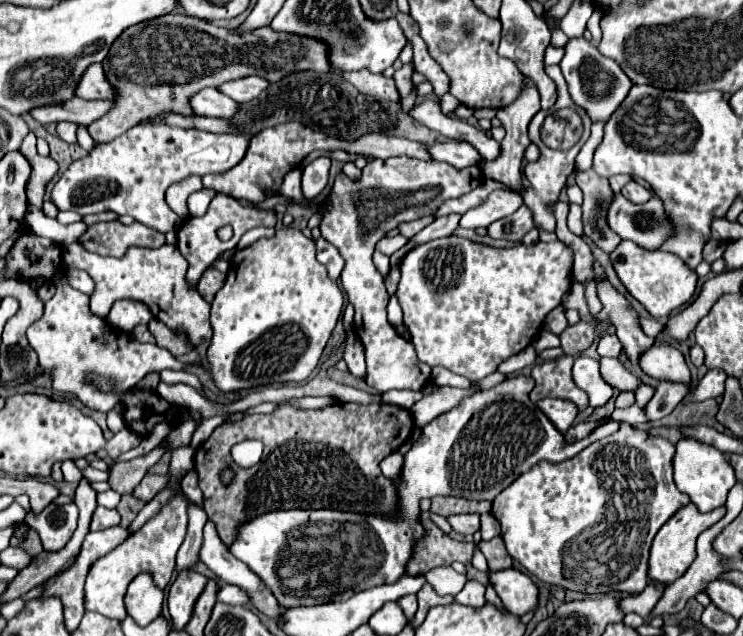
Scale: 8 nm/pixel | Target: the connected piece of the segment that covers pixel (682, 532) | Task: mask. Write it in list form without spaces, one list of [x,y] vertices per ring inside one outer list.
[[[691,502],[687,506],[683,506],[681,510],[677,510],[657,532],[657,536],[653,538],[653,546],[651,546],[651,558],[649,558],[649,578],[657,580],[657,582],[673,582],[677,580],[677,576],[685,574],[685,568],[689,568],[689,564],[693,562],[695,556],[695,540],[697,536],[711,528],[713,524],[717,524],[721,518],[725,516],[725,506],[717,508],[713,512],[701,514],[697,506],[693,506]]]

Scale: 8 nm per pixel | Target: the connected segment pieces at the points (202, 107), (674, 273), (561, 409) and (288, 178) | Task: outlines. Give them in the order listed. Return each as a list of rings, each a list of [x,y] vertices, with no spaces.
[[[203,88],[201,92],[189,98],[189,106],[197,116],[213,116],[213,118],[231,118],[233,112],[237,110],[237,102],[217,92],[217,88]]]
[[[621,240],[621,244],[611,252],[611,262],[627,292],[635,300],[639,300],[653,318],[669,316],[671,310],[687,304],[695,292],[697,274],[671,252],[661,252],[661,250],[651,252],[629,240]]]
[[[543,398],[537,402],[537,406],[545,412],[545,416],[563,434],[569,430],[569,426],[573,424],[573,420],[579,412],[579,408],[571,400],[561,400],[561,398]]]
[[[295,168],[295,170],[291,170],[285,174],[279,194],[289,196],[297,204],[305,204],[305,198],[301,194],[301,170],[299,168]]]

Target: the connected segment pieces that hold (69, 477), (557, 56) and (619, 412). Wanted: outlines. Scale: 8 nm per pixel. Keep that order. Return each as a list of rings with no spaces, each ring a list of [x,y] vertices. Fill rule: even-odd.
[[[65,460],[65,462],[63,462],[63,476],[65,476],[67,482],[79,482],[79,480],[83,478],[81,470],[75,466],[73,460]]]
[[[553,44],[547,46],[545,50],[545,56],[543,56],[543,62],[549,66],[549,64],[559,64],[563,58],[563,48],[555,48]]]
[[[633,404],[633,406],[629,406],[629,408],[615,408],[613,418],[615,418],[615,420],[623,420],[623,422],[627,422],[627,424],[635,424],[635,426],[639,426],[639,424],[645,422],[643,412],[641,412],[641,408],[639,408],[637,404]]]

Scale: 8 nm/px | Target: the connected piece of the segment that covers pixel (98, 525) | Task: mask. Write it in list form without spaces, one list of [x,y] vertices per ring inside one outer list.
[[[97,506],[95,514],[93,514],[93,520],[91,520],[91,530],[93,532],[95,530],[105,530],[109,526],[117,526],[119,522],[121,522],[121,516],[119,516],[119,512],[115,508],[109,510],[109,508]]]

